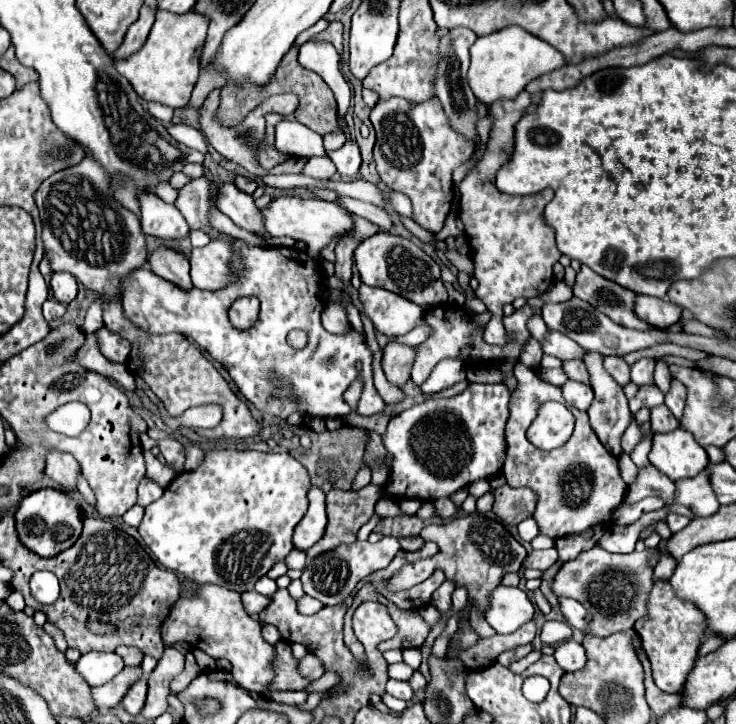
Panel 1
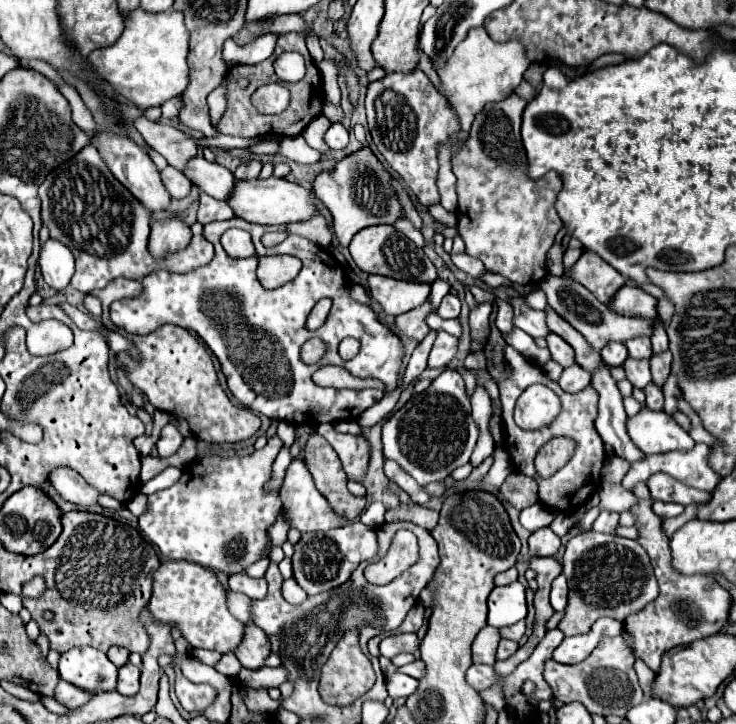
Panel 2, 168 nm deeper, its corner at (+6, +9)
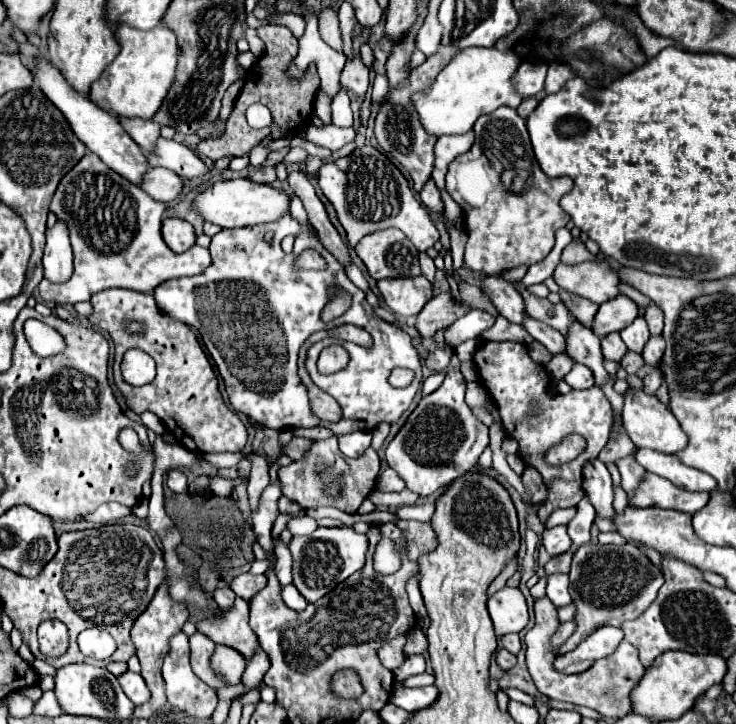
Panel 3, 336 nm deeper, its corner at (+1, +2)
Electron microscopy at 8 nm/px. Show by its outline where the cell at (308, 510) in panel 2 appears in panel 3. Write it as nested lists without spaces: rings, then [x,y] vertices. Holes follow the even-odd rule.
[[[337,437],[313,441],[311,447],[307,449],[307,453],[303,455],[303,459],[291,461],[287,467],[279,469],[279,481],[281,481],[283,495],[289,497],[291,501],[299,503],[303,509],[333,505],[345,513],[351,513],[351,515],[357,513],[359,505],[375,489],[377,475],[379,475],[379,457],[373,449],[367,449],[367,453],[363,453],[363,457],[359,457],[359,459],[349,459],[339,451]],[[335,481],[341,481],[343,487],[337,497],[331,497],[325,493],[325,487]]]

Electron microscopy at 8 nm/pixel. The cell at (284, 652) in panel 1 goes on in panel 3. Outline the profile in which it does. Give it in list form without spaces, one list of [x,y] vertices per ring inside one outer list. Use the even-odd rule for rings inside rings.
[[[235,597],[233,607],[225,609],[223,615],[203,619],[197,623],[197,631],[207,635],[213,643],[231,645],[245,659],[253,657],[257,647],[257,637],[249,627],[249,601]]]

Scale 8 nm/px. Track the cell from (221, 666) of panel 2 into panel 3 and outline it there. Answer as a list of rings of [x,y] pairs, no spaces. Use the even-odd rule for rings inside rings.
[[[217,645],[211,655],[211,669],[227,683],[237,685],[241,681],[241,673],[245,669],[245,659],[239,651],[227,645]]]

